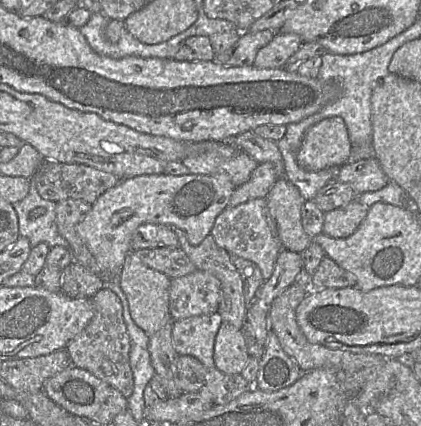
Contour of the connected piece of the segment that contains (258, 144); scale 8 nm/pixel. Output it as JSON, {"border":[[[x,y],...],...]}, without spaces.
{"border":[[[248,130],[236,135],[232,139],[232,143],[258,163],[273,163],[279,171],[279,177],[284,176],[283,157],[277,142],[262,138],[256,135],[253,130]]]}

